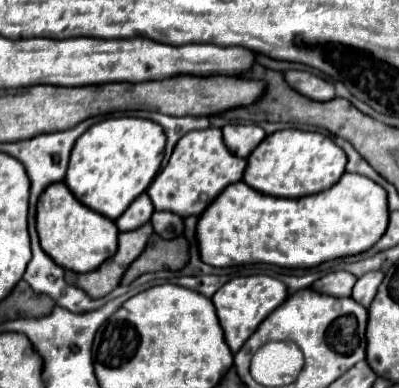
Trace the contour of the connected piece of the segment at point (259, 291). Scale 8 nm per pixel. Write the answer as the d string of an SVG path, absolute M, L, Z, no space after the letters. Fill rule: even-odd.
M249 275L249 277L233 277L227 281L213 297L213 305L217 309L217 317L221 323L221 329L225 333L225 341L231 347L233 353L241 349L241 345L253 335L253 331L259 327L259 323L277 309L287 299L287 287L269 275Z

